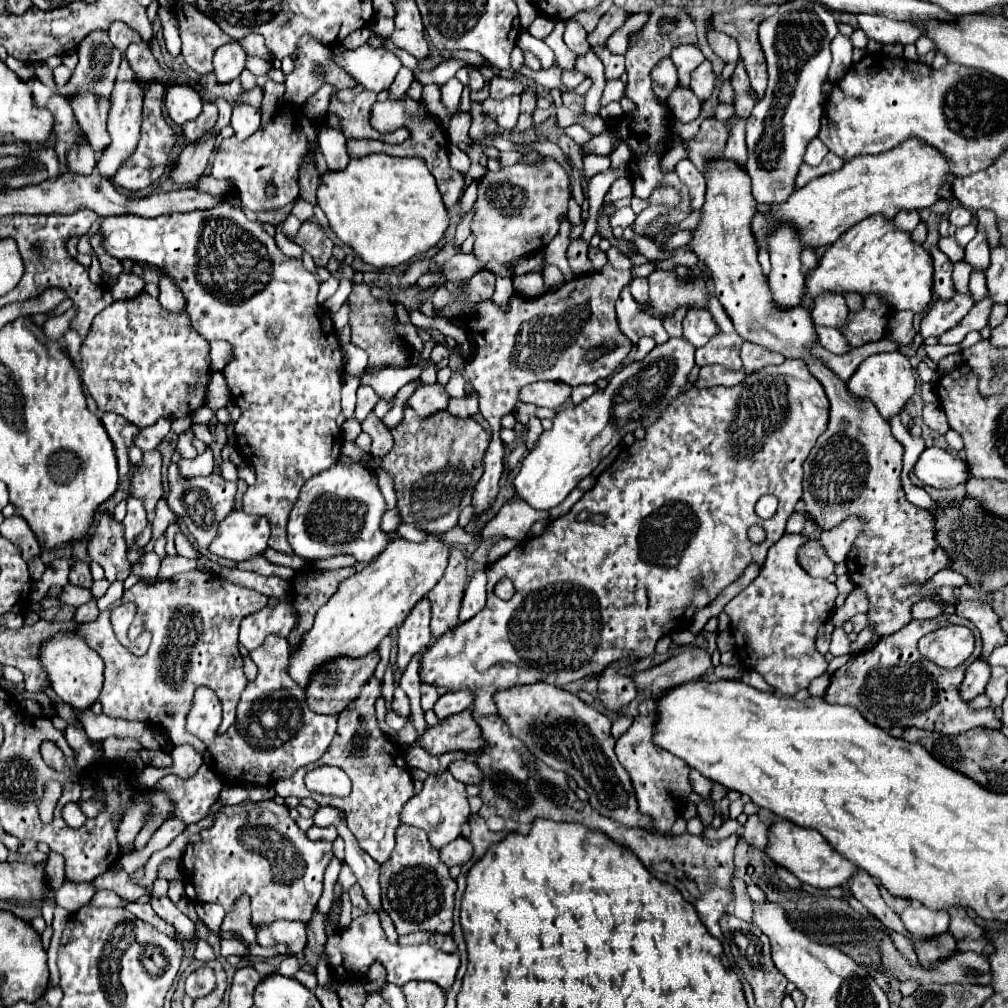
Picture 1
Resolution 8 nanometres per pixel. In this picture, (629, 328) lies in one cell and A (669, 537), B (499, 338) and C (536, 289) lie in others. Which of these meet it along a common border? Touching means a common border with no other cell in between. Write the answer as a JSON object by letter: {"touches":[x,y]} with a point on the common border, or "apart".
{"A":"apart","B":{"touches":[617,319]},"C":"apart"}

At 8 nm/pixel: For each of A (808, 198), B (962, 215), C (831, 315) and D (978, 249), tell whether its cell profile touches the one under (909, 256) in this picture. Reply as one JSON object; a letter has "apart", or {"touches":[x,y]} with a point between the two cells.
{"A":{"touches":[859,223]},"B":"apart","C":{"touches":[826,295]},"D":"apart"}

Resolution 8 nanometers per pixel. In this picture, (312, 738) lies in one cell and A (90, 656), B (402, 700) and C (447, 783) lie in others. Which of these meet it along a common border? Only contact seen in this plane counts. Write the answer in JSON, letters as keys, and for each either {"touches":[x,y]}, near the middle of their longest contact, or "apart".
{"A":"apart","B":"apart","C":"apart"}

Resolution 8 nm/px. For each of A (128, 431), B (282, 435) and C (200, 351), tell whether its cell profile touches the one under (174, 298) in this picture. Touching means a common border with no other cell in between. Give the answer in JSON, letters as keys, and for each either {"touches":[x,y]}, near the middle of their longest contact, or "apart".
{"A":"apart","B":{"touches":[176,287]},"C":{"touches":[168,310]}}

